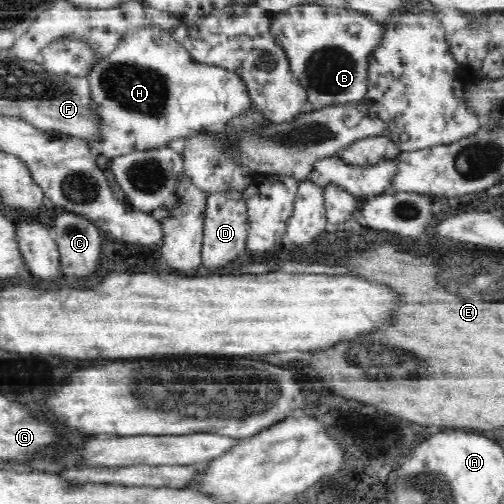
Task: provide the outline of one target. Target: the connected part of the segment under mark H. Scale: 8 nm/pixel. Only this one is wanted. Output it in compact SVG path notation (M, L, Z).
M154 24L129 32L110 56L93 66L87 78L101 127L99 137L86 143L95 144L99 156L111 160L224 126L253 104L237 73L196 61L182 44Z

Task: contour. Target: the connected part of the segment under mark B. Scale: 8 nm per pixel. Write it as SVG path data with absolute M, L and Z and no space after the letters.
M302 3L276 14L270 34L290 62L291 73L307 91L312 108L360 103L368 90L367 70L384 29L363 13L318 3Z

